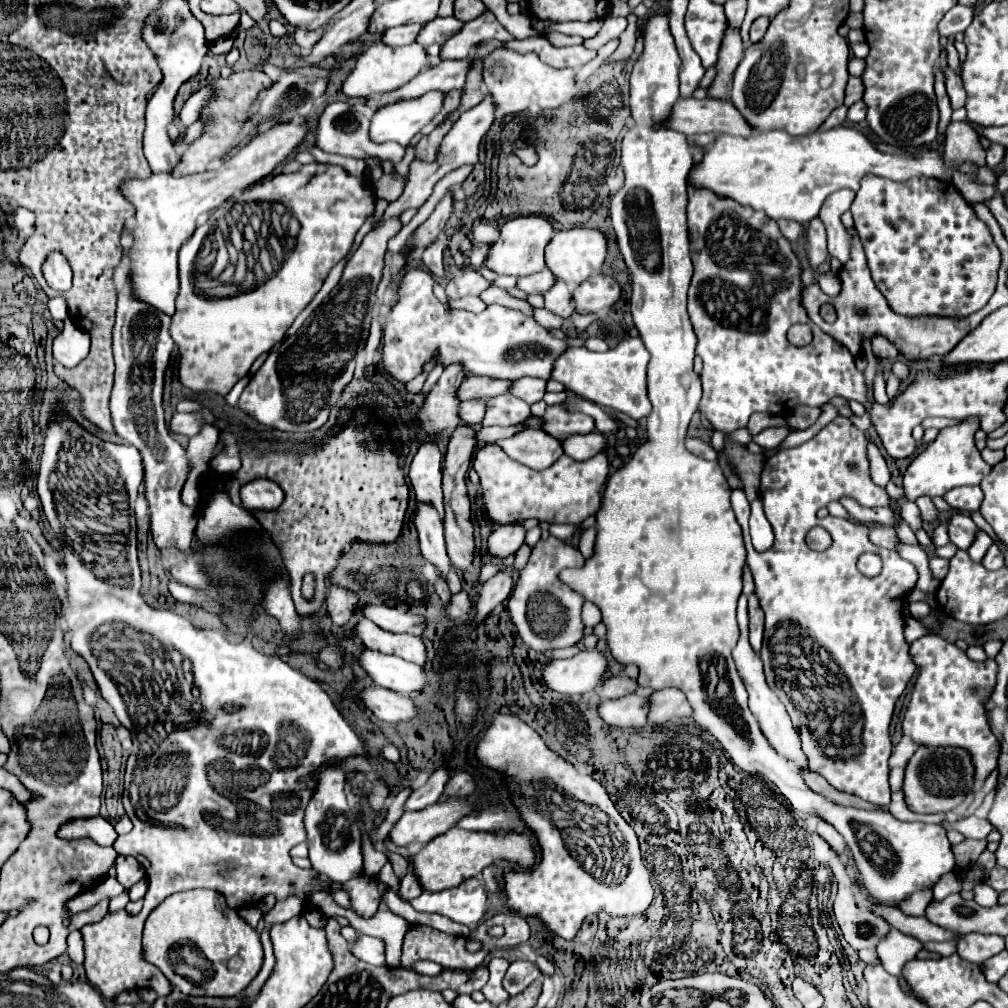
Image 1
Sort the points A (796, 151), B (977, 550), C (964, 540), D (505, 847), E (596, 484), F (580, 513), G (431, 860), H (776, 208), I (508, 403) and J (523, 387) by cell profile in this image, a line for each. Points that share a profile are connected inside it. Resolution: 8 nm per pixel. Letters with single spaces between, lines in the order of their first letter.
A H
B
C
D G
E F
I
J

